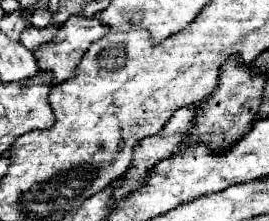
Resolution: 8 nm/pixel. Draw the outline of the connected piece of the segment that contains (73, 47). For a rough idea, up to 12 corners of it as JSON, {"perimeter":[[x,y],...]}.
{"perimeter":[[71,16],[33,50],[53,84],[75,76],[85,50],[111,28]]}

